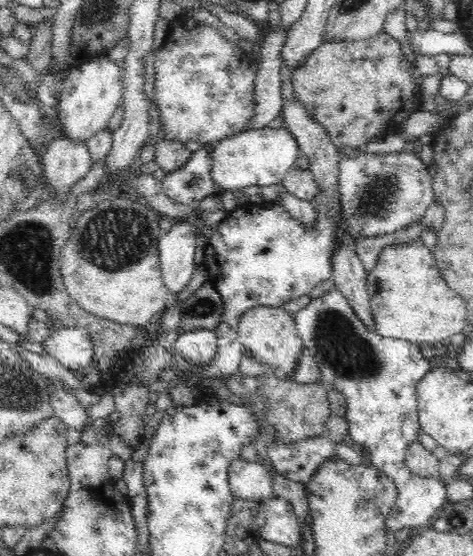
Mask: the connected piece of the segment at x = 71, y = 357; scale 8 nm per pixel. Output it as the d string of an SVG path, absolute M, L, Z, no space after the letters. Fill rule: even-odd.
M59 327L43 341L45 353L55 357L65 369L89 368L95 349L91 334L82 327Z

